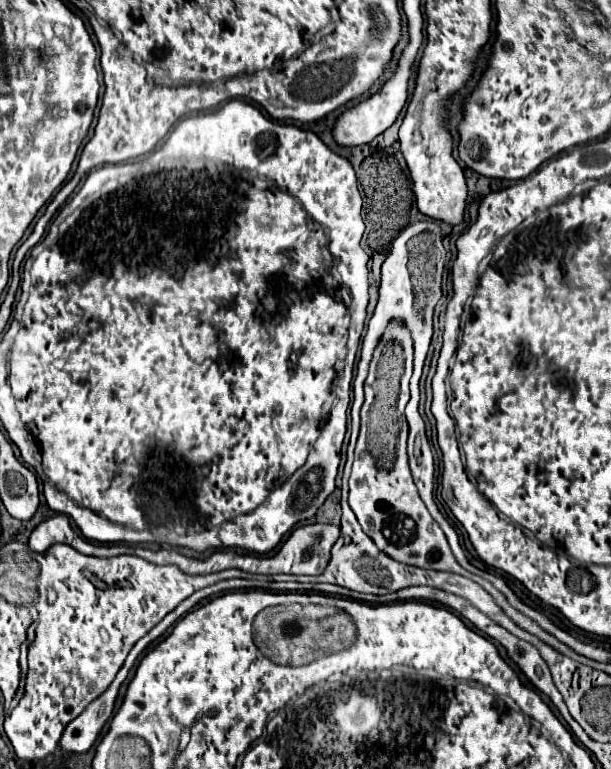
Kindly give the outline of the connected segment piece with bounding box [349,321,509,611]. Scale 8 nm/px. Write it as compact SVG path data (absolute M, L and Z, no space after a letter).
M393 321L379 337L379 343L373 351L369 375L365 381L365 403L361 407L361 433L357 439L355 461L349 479L349 505L357 515L357 521L361 523L363 531L373 539L373 543L383 553L387 553L399 563L435 571L451 571L469 577L475 583L479 583L489 595L493 595L495 603L505 611L509 605L507 599L489 581L469 573L455 561L441 527L429 515L411 479L405 451L407 421L403 415L403 409L409 401L411 373L413 373L411 333L407 325L403 325L401 321Z

